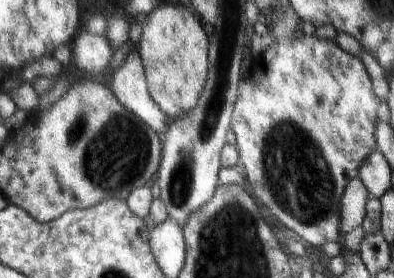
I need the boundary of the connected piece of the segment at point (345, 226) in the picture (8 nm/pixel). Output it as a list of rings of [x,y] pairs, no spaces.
[[[358,177],[347,183],[340,203],[339,227],[342,235],[362,225],[369,196],[369,190]]]

